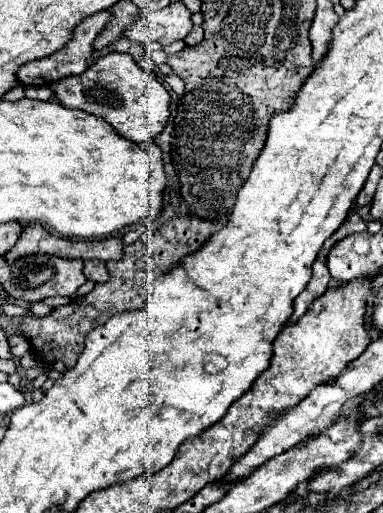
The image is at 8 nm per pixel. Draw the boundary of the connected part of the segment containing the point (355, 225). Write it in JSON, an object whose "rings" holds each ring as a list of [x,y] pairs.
{"rings":[[[351,212],[351,214],[347,216],[347,220],[339,226],[339,230],[323,244],[321,256],[327,258],[327,254],[329,254],[329,250],[331,250],[331,244],[335,244],[335,240],[343,240],[347,234],[355,234],[355,232],[363,232],[363,230],[367,230],[367,224],[363,222],[363,218],[361,218],[357,212]]]}

